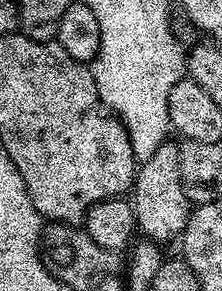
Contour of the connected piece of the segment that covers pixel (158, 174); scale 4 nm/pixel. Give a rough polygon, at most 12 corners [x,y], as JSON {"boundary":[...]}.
{"boundary":[[166,141],[139,164],[130,202],[139,234],[179,240],[189,192],[179,146]]}

